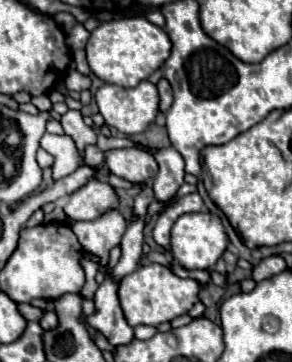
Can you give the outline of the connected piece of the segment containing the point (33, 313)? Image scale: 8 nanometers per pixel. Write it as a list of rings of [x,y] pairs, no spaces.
[[[18,304],[18,312],[26,318],[26,320],[40,320],[40,316],[42,316],[42,310],[40,308],[36,308],[36,306],[32,306],[32,304]]]

